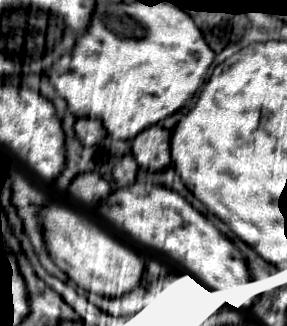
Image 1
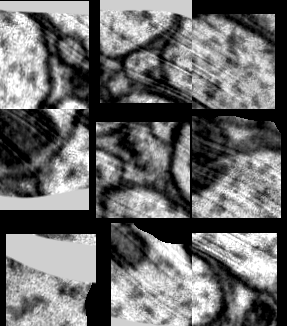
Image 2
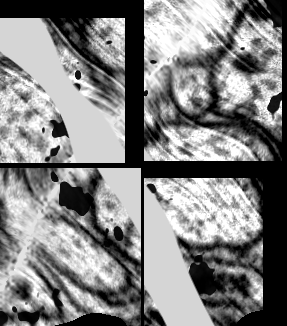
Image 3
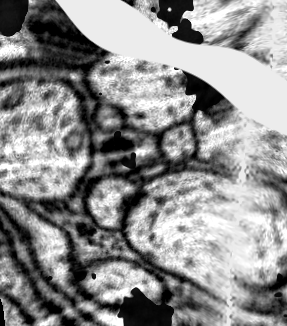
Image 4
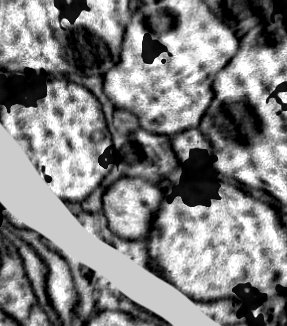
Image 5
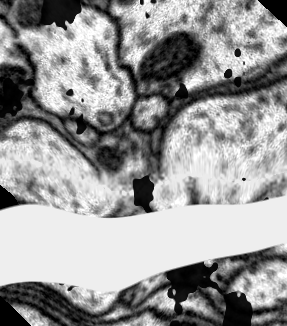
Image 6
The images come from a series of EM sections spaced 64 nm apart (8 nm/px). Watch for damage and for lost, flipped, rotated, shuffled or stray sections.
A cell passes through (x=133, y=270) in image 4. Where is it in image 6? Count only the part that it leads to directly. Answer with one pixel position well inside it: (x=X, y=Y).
(x=266, y=287)

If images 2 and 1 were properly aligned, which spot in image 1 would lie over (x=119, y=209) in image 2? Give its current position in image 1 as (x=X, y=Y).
(x=73, y=236)

